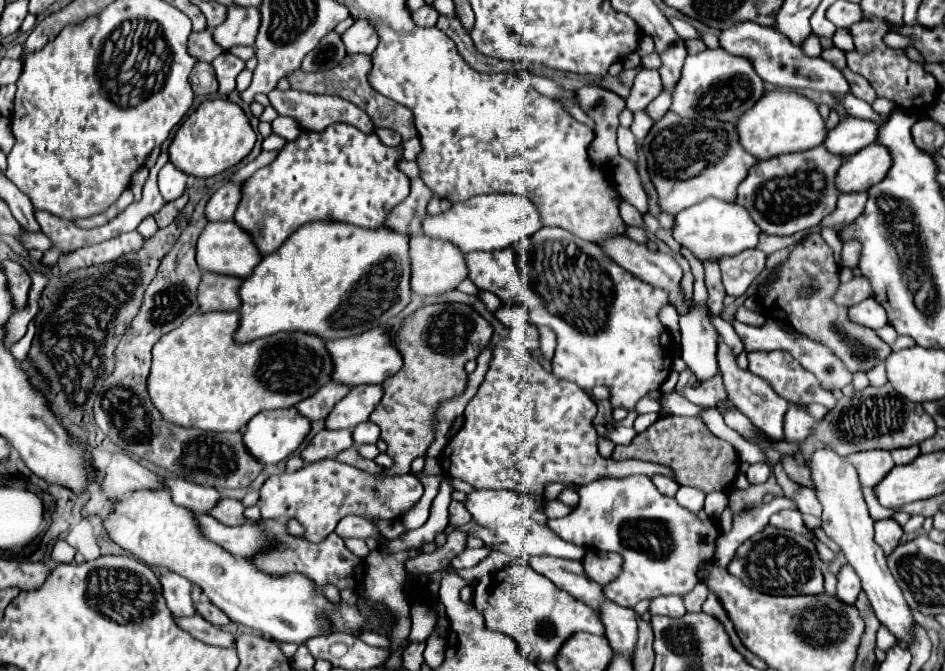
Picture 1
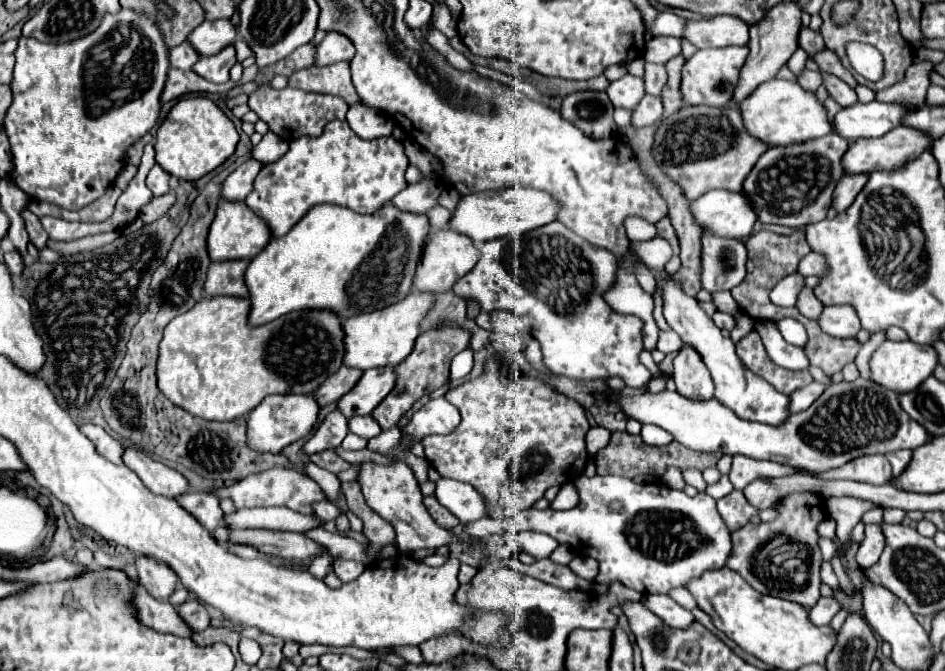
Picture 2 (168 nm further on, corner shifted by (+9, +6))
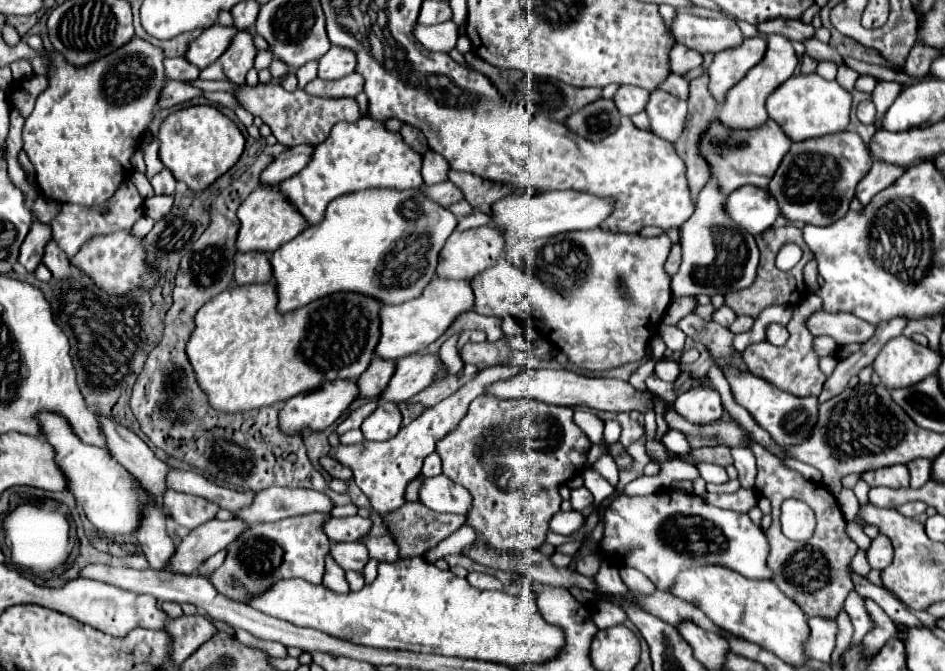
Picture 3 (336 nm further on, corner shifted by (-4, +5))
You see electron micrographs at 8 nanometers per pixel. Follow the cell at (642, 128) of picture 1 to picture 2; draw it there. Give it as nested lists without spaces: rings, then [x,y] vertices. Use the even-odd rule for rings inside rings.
[[[646,94],[632,112],[632,126],[634,128],[652,126],[656,120],[660,120],[660,116],[662,116],[662,98]]]

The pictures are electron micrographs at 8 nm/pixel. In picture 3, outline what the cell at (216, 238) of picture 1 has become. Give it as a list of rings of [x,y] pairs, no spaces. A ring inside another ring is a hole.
[[[257,187],[241,205],[237,211],[237,217],[241,221],[239,233],[237,233],[237,251],[261,251],[261,253],[273,253],[287,241],[291,241],[295,235],[299,235],[307,223],[305,219],[295,211],[293,205],[285,201],[285,197],[279,193],[279,189],[271,187]]]

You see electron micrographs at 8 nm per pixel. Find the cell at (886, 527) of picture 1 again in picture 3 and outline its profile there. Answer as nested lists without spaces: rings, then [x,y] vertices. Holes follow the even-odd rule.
[[[879,535],[871,541],[871,547],[867,549],[867,561],[873,569],[885,569],[893,561],[893,545],[885,535]]]

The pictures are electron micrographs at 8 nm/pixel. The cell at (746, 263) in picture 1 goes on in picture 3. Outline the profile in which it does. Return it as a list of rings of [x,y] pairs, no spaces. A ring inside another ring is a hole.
[[[709,179],[709,183],[703,187],[697,199],[695,213],[683,223],[683,261],[679,271],[671,277],[671,291],[673,297],[681,295],[717,295],[717,293],[729,293],[737,289],[745,289],[755,279],[755,271],[759,265],[759,249],[755,243],[755,237],[735,225],[725,213],[723,213],[723,201],[725,195],[719,193],[719,187],[715,185],[715,179]]]

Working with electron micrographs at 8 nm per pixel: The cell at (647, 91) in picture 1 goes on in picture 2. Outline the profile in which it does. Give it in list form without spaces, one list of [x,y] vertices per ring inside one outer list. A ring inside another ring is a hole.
[[[626,74],[624,78],[612,82],[608,88],[606,88],[606,94],[610,98],[610,102],[618,108],[628,108],[628,110],[634,110],[636,104],[642,100],[642,96],[646,94],[644,92],[644,80],[642,78],[636,78],[632,74]]]

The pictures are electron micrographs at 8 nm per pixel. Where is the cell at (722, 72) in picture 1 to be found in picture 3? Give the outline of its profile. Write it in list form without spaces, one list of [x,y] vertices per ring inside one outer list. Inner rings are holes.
[[[763,37],[745,39],[743,45],[731,47],[715,53],[713,63],[707,67],[709,73],[709,91],[717,105],[725,101],[725,95],[731,87],[735,87],[751,67],[755,67],[767,51],[767,43]]]

